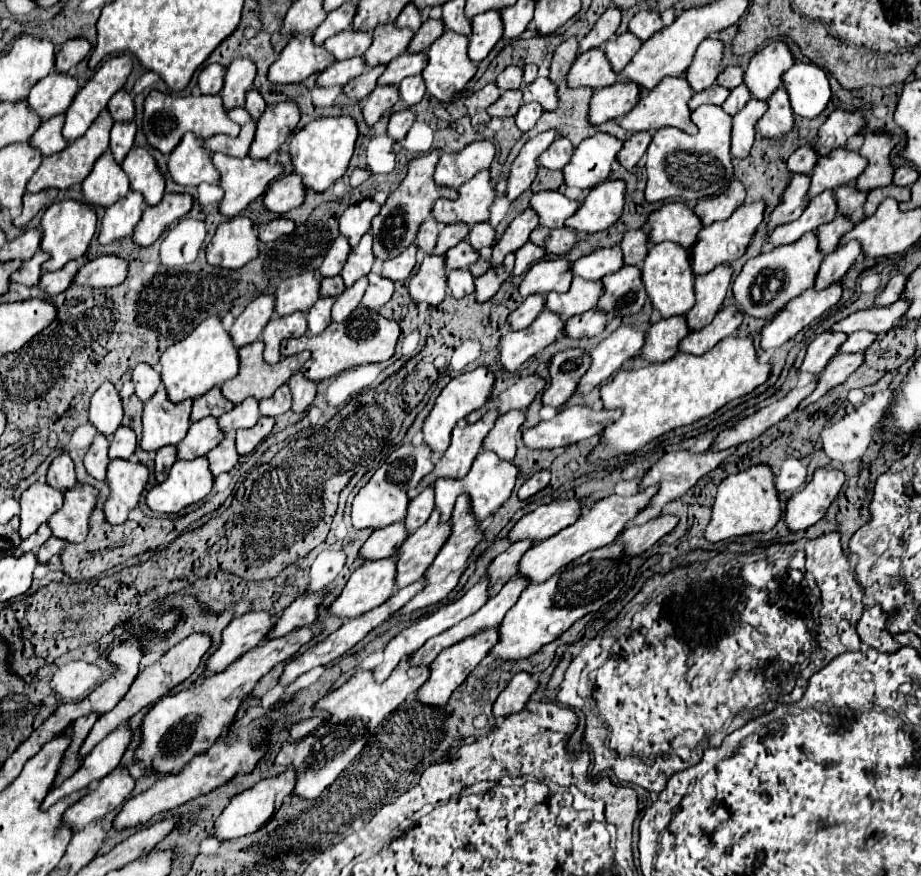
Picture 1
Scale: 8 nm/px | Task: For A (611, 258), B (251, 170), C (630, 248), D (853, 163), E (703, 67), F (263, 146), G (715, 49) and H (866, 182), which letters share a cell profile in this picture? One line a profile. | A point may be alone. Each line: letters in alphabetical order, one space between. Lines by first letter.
A
B
C
D
E G
F
H

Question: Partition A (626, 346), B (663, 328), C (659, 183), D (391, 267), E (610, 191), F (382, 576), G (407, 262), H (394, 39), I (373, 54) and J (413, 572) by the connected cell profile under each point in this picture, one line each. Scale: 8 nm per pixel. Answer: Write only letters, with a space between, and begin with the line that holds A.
A
B
C
D G
E
F
H I
J

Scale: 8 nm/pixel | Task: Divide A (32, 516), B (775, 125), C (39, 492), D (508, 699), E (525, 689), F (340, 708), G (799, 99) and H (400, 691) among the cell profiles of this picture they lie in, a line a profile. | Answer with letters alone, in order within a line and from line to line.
A C
B
D E
F H
G

